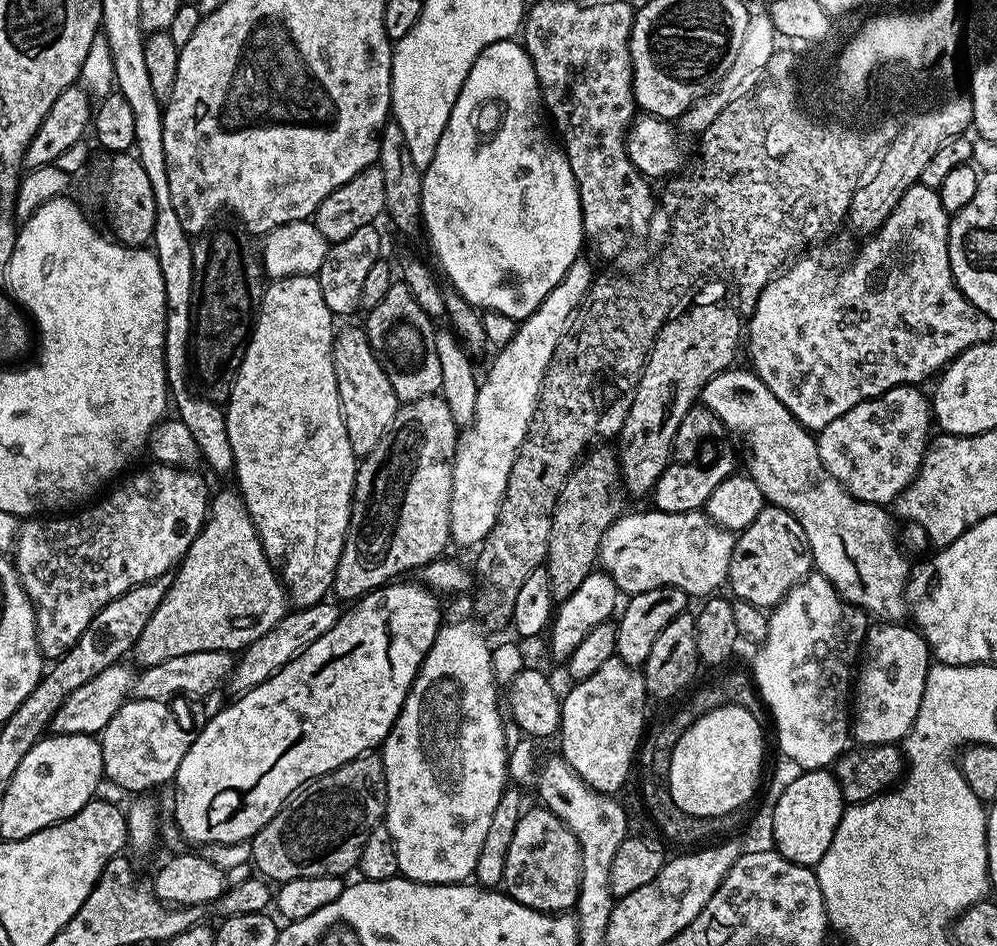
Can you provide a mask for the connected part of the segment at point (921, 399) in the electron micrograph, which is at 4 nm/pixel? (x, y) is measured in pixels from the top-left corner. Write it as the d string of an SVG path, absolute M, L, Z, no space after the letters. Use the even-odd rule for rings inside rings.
M916 386L892 388L878 397L874 397L872 400L862 401L860 405L856 405L853 409L846 411L846 414L842 414L840 418L834 419L834 422L830 422L828 426L818 432L816 445L818 446L818 458L822 458L822 466L826 466L826 470L830 470L830 474L834 479L838 481L855 500L870 502L871 504L881 506L891 505L897 496L902 495L902 493L911 486L913 478L919 474L920 467L924 461L924 454L930 447L930 435L928 436L928 431L933 431L934 428L934 417L929 397L927 395L923 396L919 390L921 389Z

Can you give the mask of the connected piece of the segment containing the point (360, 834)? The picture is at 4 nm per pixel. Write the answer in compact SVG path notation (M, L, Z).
M379 755L355 756L350 762L316 776L302 785L285 800L284 805L256 831L252 845L251 863L255 871L269 882L283 882L294 878L322 878L323 876L347 877L347 872L357 867L368 835L385 819L388 806L384 761Z

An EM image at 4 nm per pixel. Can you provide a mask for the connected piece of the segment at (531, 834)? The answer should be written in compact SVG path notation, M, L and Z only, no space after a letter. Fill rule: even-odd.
M529 807L514 830L510 850L506 850L503 891L535 912L564 914L575 909L580 893L580 847L572 831L546 807Z

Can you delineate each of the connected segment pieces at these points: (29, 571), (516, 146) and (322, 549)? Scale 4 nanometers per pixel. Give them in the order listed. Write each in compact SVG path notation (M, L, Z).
M168 464L149 465L125 484L117 483L101 504L80 510L85 512L28 518L17 527L14 567L36 612L41 656L66 655L110 601L147 580L169 575L204 527L210 491L203 478Z
M515 39L499 40L482 54L474 62L458 98L454 102L454 110L450 114L450 122L446 122L446 130L442 130L442 138L438 138L438 150L434 150L434 158L428 168L422 172L422 221L423 235L428 235L428 244L440 263L439 271L444 271L443 279L449 280L451 287L466 302L470 302L477 310L487 310L506 314L511 320L517 322L525 320L536 307L562 282L566 270L581 255L580 247L585 247L584 219L580 209L580 195L574 178L574 170L570 170L568 156L563 147L558 143L557 137L550 131L549 121L546 119L544 102L540 98L540 83L534 74L534 62L530 62L530 54L524 49L523 43Z
M283 276L281 280L272 280L269 288L265 287L258 311L254 316L254 327L248 337L248 345L232 384L232 393L226 401L226 434L230 434L230 450L234 450L234 477L240 485L238 491L248 508L250 518L254 522L256 532L264 547L266 558L275 568L287 593L288 599L296 608L309 608L321 603L324 595L329 595L332 582L336 579L336 567L344 554L344 539L348 536L348 523L352 517L352 491L356 488L356 470L358 457L350 446L350 438L346 434L346 422L340 409L338 386L332 361L332 341L334 314L326 306L326 298L322 298L320 282L316 276Z

